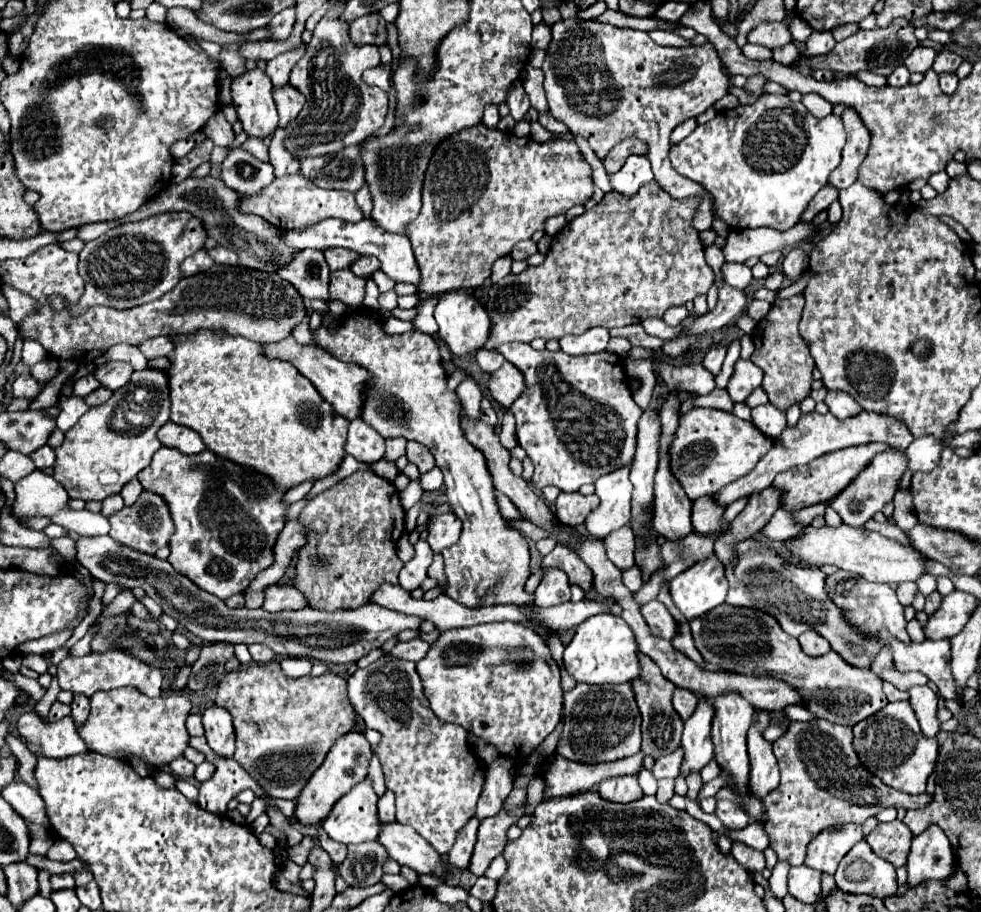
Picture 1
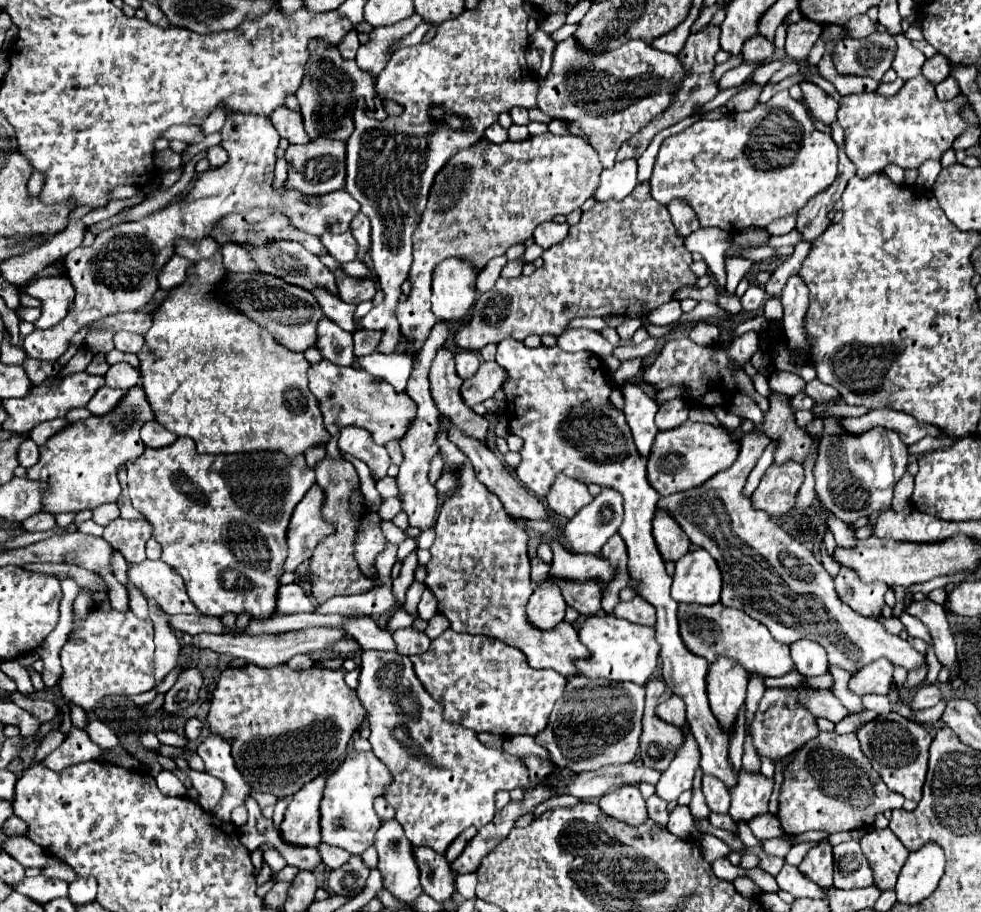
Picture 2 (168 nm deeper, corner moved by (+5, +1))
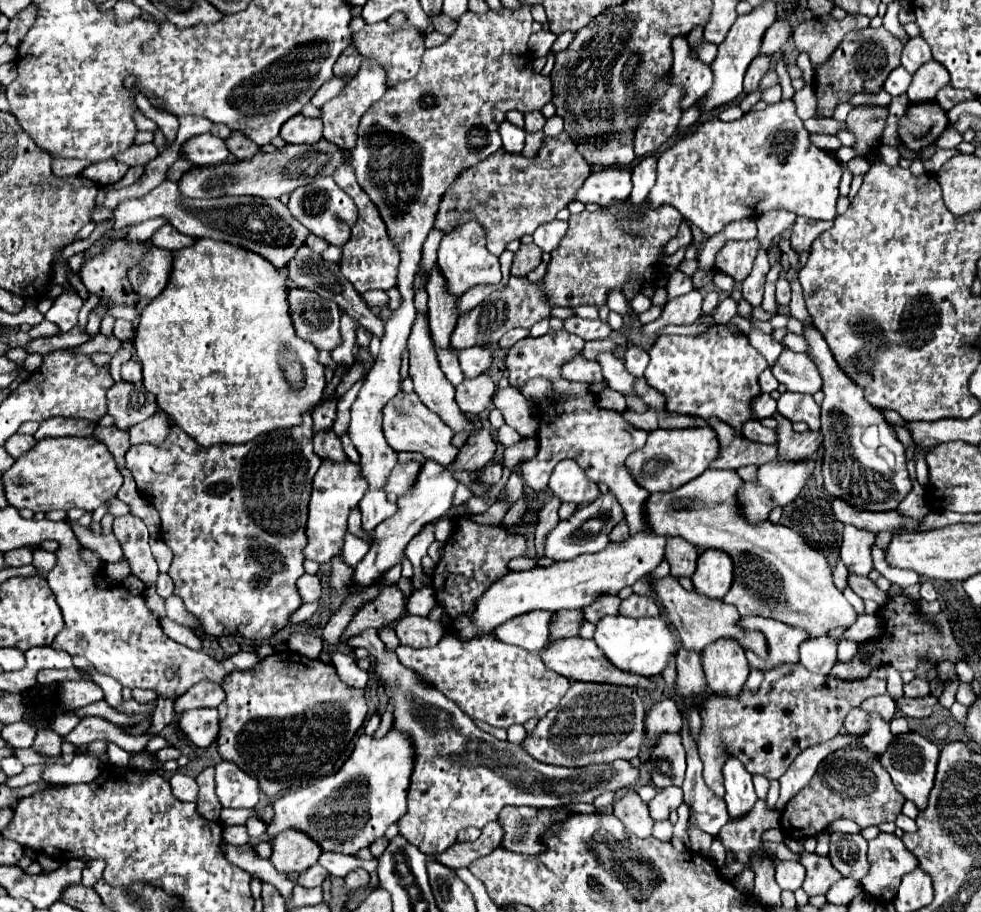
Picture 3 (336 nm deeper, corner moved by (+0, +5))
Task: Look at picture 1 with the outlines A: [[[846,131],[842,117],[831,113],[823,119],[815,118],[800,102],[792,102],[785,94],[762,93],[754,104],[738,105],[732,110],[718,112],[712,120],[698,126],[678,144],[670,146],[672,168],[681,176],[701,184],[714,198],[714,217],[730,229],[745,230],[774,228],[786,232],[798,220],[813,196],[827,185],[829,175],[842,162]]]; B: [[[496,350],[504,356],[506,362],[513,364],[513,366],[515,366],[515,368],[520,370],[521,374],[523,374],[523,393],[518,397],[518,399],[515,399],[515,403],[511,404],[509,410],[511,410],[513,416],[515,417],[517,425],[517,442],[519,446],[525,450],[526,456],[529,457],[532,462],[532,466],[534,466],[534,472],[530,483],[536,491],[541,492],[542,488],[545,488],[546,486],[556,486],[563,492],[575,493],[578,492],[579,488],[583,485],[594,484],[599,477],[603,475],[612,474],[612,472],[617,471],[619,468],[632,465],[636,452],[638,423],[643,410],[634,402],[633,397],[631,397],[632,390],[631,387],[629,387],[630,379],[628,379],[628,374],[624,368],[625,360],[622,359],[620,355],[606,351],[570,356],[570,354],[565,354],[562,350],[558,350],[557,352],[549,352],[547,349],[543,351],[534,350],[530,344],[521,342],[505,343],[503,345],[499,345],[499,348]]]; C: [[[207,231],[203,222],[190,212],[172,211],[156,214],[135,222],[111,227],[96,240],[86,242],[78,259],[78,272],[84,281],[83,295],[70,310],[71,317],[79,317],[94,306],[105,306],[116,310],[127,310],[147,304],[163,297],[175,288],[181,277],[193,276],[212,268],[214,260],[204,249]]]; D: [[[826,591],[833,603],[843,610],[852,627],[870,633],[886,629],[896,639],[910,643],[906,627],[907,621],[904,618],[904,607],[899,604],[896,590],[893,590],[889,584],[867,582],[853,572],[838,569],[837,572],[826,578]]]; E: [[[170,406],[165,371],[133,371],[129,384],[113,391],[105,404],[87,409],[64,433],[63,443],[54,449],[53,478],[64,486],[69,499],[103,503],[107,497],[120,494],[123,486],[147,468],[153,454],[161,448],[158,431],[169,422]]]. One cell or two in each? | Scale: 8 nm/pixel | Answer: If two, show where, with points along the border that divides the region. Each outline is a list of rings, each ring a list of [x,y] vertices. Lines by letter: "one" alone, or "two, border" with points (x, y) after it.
A: one
B: one
C: two, border (203, 249), (200, 248), (189, 255), (180, 264), (179, 268), (182, 276)
D: one
E: one

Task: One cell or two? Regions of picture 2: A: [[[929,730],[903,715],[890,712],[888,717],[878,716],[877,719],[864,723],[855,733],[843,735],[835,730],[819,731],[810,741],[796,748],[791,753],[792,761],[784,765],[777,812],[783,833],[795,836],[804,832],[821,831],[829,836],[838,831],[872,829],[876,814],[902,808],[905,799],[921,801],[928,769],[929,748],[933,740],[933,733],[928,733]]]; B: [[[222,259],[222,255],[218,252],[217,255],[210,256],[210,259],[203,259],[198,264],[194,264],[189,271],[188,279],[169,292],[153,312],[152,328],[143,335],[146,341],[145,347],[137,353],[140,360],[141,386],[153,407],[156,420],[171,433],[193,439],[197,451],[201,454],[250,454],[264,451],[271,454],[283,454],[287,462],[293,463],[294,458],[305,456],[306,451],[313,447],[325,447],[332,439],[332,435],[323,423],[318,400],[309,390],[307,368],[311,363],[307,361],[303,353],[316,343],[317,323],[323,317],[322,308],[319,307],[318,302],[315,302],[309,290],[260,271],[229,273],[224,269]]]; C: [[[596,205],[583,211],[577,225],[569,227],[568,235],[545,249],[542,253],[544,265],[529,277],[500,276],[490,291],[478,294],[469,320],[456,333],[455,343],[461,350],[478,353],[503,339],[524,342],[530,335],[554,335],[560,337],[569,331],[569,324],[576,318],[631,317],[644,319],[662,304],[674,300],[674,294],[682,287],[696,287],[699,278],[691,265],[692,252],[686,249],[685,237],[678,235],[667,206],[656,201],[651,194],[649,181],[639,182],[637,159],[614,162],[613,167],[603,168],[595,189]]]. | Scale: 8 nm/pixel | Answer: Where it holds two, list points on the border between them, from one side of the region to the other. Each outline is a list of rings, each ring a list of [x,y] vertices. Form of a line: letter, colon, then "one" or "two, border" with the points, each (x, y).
A: two, border (857, 732), (856, 738), (859, 742), (860, 750), (870, 765), (891, 790), (905, 798)
B: two, border (226, 271), (216, 285), (216, 295), (239, 314), (263, 327), (283, 346), (302, 352)
C: two, border (639, 182), (632, 192), (623, 198), (600, 200), (597, 202)

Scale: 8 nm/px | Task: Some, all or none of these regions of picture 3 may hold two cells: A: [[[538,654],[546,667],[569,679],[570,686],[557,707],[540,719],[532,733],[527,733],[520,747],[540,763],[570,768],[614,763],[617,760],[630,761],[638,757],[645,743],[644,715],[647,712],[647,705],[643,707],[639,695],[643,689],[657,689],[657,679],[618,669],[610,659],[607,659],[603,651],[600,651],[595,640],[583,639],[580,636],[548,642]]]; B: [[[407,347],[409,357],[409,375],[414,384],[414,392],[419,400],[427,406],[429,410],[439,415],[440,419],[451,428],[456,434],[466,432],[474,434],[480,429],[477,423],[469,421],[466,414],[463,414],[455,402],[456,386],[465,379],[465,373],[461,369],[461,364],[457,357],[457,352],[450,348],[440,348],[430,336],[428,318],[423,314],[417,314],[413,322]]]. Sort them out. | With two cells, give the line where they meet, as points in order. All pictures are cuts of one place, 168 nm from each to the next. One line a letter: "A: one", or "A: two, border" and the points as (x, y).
A: two, border (570, 682), (572, 680), (583, 680), (622, 685), (633, 687), (639, 692)
B: two, border (432, 340), (430, 343), (440, 369), (444, 376), (455, 386)

